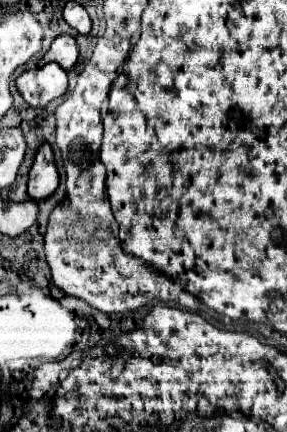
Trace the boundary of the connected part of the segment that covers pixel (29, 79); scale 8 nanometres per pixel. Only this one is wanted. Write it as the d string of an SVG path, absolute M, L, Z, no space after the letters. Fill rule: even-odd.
M43 65L21 73L17 89L31 107L45 107L49 101L65 95L67 73L59 65Z

